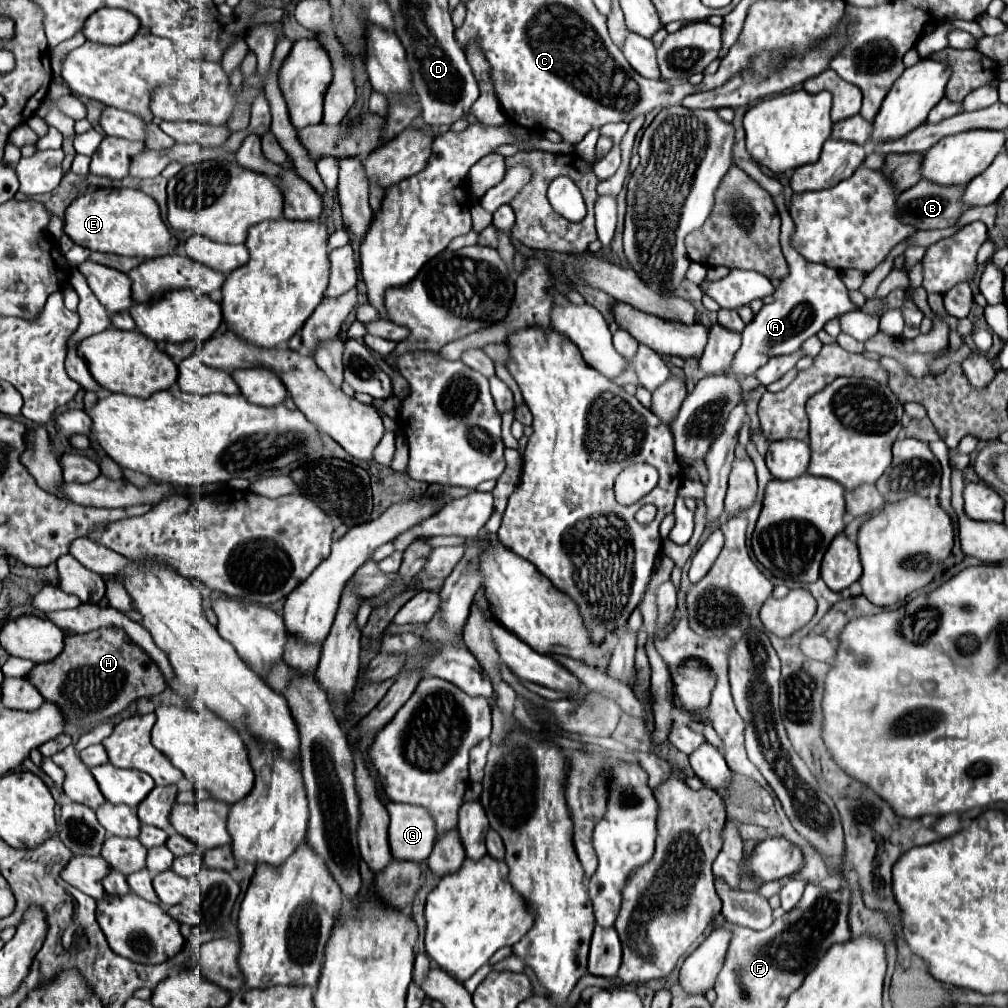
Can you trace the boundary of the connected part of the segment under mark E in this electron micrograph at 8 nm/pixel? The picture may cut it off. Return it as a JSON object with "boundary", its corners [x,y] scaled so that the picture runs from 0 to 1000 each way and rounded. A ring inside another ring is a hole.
{"boundary":[[[95,188],[77,193],[63,211],[63,231],[89,249],[115,251],[125,255],[153,257],[169,253],[175,247],[175,237],[169,233],[159,215],[155,199],[137,188]]]}

